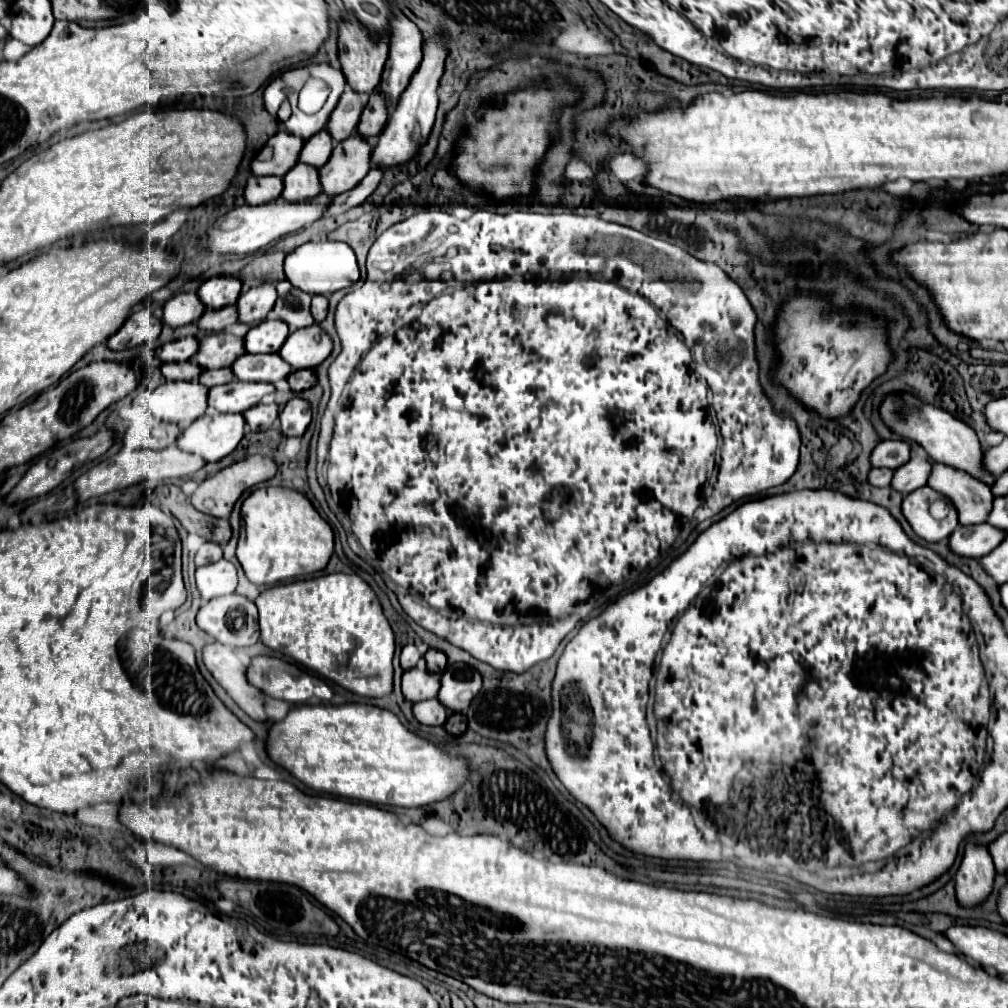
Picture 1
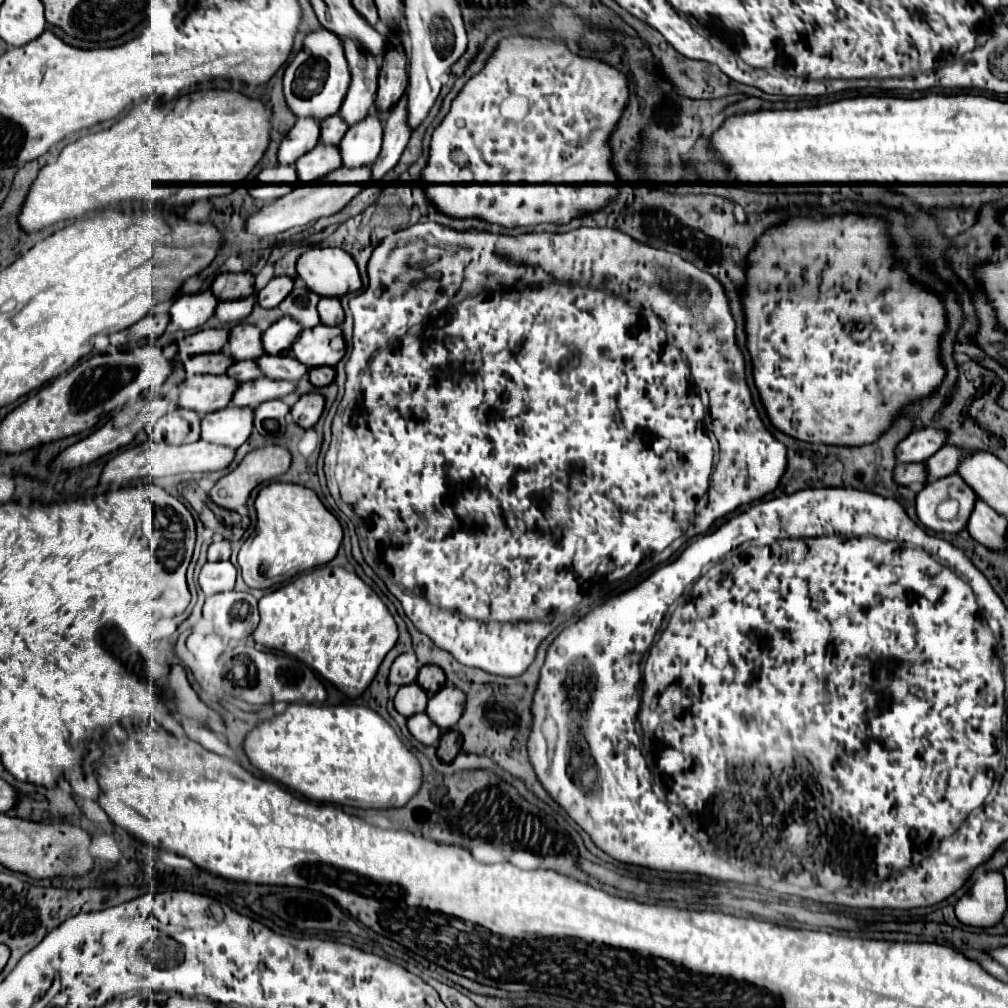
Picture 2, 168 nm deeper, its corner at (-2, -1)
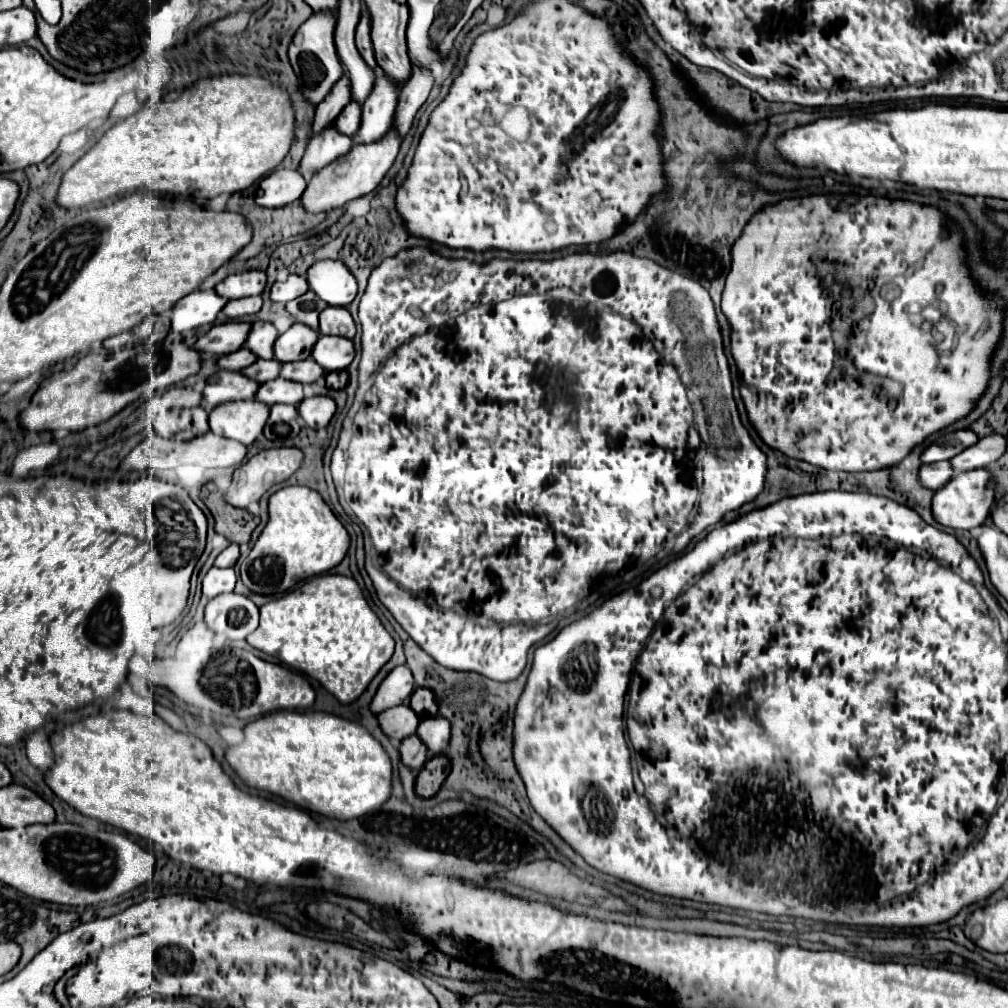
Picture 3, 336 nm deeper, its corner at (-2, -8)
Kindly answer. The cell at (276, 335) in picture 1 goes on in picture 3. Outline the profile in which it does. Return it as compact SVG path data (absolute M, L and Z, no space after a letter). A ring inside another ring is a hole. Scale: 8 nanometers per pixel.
M292 324L284 334L274 342L274 356L278 362L296 362L310 356L316 334L304 324Z

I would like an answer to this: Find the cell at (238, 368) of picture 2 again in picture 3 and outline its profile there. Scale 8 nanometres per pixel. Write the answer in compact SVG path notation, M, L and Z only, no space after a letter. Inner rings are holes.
M256 360L252 366L244 368L242 374L256 380L258 384L264 384L268 380L274 380L276 378L276 372L280 368L280 362L278 360Z

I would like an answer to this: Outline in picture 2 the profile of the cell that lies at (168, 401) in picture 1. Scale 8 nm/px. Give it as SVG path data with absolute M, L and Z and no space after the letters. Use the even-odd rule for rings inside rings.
M194 375L182 383L176 405L184 409L198 411L202 417L224 409L236 393L238 381L232 381L228 375Z

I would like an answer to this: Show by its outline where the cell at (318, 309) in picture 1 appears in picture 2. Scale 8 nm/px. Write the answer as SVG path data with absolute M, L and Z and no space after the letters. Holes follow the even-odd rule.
M322 297L318 303L318 313L324 325L340 327L344 323L344 309L338 297Z

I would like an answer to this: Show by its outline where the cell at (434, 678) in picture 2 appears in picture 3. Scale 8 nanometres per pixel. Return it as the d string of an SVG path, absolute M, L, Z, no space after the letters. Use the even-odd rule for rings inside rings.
M416 688L412 698L412 710L418 712L420 718L424 716L436 716L438 714L438 704L436 704L436 694L428 688Z

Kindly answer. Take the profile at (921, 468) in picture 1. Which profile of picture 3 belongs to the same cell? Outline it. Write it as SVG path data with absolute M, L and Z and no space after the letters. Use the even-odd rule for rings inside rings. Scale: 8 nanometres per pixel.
M992 434L992 436L980 438L974 446L956 454L950 460L950 464L956 472L970 472L970 470L986 468L1004 454L1004 448L1006 448L1006 440L998 434Z

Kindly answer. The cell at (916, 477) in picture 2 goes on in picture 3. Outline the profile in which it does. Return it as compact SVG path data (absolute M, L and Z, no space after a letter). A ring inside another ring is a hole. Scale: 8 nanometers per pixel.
M936 462L936 464L924 464L920 468L920 484L932 492L948 484L948 480L954 476L952 466L948 462Z

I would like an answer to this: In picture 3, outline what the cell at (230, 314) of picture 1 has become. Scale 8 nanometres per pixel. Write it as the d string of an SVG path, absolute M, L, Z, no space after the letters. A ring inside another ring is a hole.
M252 296L248 300L230 300L226 306L224 306L224 316L236 320L236 318L244 318L244 316L252 316L260 310L262 306L262 298L260 296Z

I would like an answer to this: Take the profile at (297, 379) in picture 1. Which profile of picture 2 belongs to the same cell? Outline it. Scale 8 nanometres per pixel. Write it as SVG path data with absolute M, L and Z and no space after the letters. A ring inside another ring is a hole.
M314 367L314 369L310 369L308 375L310 375L310 383L314 387L324 387L334 381L336 371L334 371L334 367Z

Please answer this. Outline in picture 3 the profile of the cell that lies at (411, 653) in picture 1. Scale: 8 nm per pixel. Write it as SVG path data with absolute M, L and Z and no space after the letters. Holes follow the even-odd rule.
M406 664L396 666L380 684L370 708L374 714L380 714L384 708L402 704L412 692L414 692L414 676L410 668Z

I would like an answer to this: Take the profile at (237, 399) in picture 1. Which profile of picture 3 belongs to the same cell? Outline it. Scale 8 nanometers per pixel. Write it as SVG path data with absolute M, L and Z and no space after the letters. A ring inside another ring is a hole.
M276 378L276 380L270 380L268 384L260 384L254 400L264 402L268 406L274 406L274 404L298 406L304 400L304 392L302 392L302 384Z

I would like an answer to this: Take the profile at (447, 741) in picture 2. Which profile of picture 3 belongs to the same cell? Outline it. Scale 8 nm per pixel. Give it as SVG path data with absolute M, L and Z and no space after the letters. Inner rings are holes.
M446 754L430 758L416 780L416 792L424 798L434 796L450 772L450 758Z

